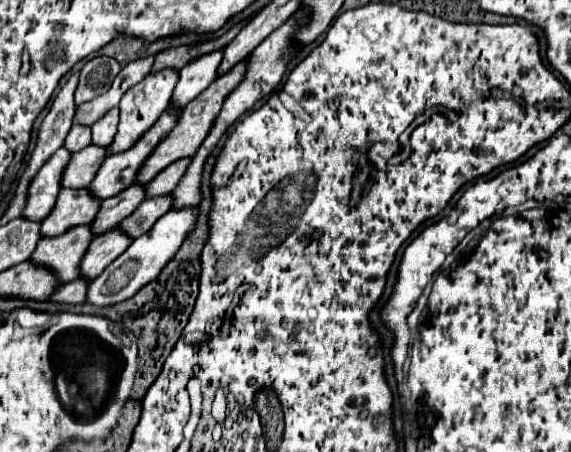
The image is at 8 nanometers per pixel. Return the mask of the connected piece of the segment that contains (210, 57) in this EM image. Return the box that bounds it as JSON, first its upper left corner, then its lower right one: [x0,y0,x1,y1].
[169,50,221,112]

